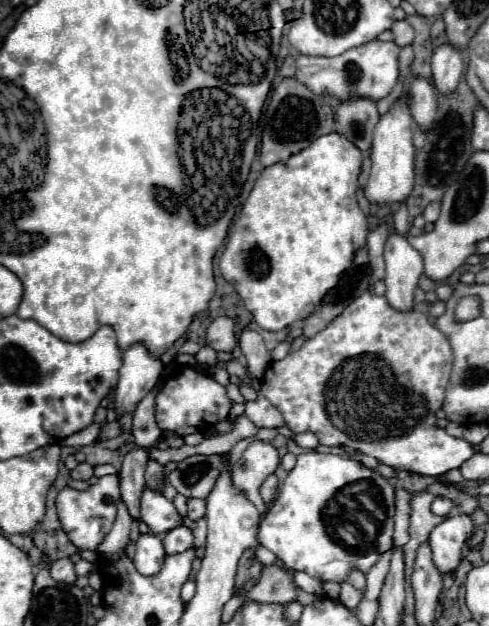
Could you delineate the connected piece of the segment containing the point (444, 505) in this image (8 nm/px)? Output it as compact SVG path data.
M437 497L433 501L433 505L431 505L431 511L435 515L449 515L451 509L453 509L453 501L451 499L445 499L445 497Z

